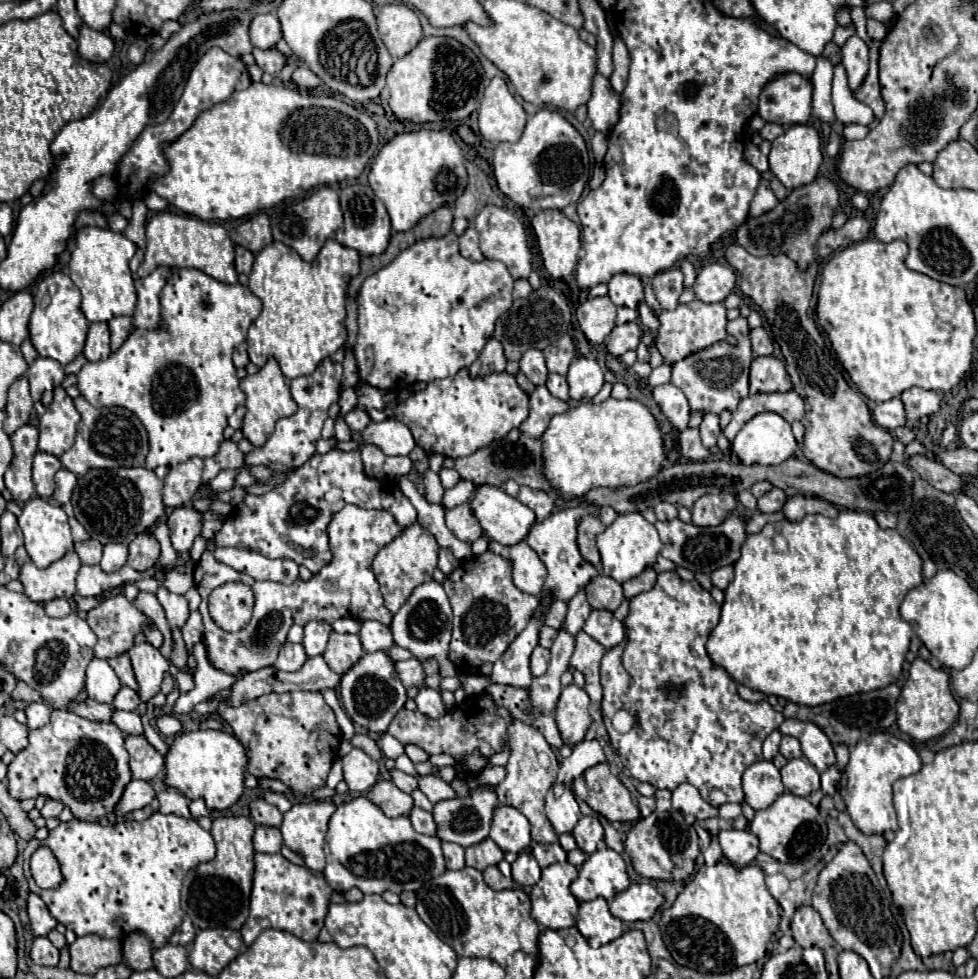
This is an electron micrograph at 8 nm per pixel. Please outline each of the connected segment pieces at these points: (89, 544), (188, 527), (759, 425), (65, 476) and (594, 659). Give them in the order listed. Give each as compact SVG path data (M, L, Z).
M83 540L83 542L75 542L73 544L77 556L81 558L83 564L99 564L101 560L101 550L103 550L103 544L99 544L99 540Z
M179 506L169 514L167 526L171 532L173 548L177 552L189 550L193 546L193 540L201 534L201 522L201 512L191 506Z
M775 412L753 416L731 442L731 450L745 466L775 466L791 458L797 450L791 426Z
M61 468L61 470L55 474L55 492L53 492L49 498L45 498L45 500L47 500L49 504L53 504L53 506L63 506L63 504L67 504L69 498L71 498L71 492L73 492L73 488L75 488L75 484L77 484L77 476L75 476L73 472Z
M583 630L577 634L577 644L575 644L575 652L571 658L571 666L585 674L585 680L587 680L585 690L589 694L591 704L597 710L601 708L601 700L603 700L601 682L599 682L599 664L605 652L607 648L599 644L597 640L593 640L589 634L585 634Z

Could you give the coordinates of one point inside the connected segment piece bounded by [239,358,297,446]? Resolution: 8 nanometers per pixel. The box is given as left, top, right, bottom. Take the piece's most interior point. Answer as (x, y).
(268, 399)

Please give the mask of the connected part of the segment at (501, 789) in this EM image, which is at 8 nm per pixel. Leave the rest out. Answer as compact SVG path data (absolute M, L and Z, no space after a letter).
M515 718L509 726L509 744L511 744L511 758L507 764L507 776L499 783L497 794L505 796L507 806L513 806L527 816L527 820L531 822L531 838L535 842L555 844L557 836L553 832L549 818L545 816L545 794L549 792L549 788L557 778L559 762L547 740L543 738L543 734L533 726L527 726Z

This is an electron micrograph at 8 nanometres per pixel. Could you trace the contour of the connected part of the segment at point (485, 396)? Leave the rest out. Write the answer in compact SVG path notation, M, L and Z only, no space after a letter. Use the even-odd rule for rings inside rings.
M461 368L451 378L429 382L425 390L397 402L393 410L395 418L409 426L417 446L421 446L425 454L461 458L487 448L513 428L519 428L529 416L529 394L509 372L471 376L467 368Z

